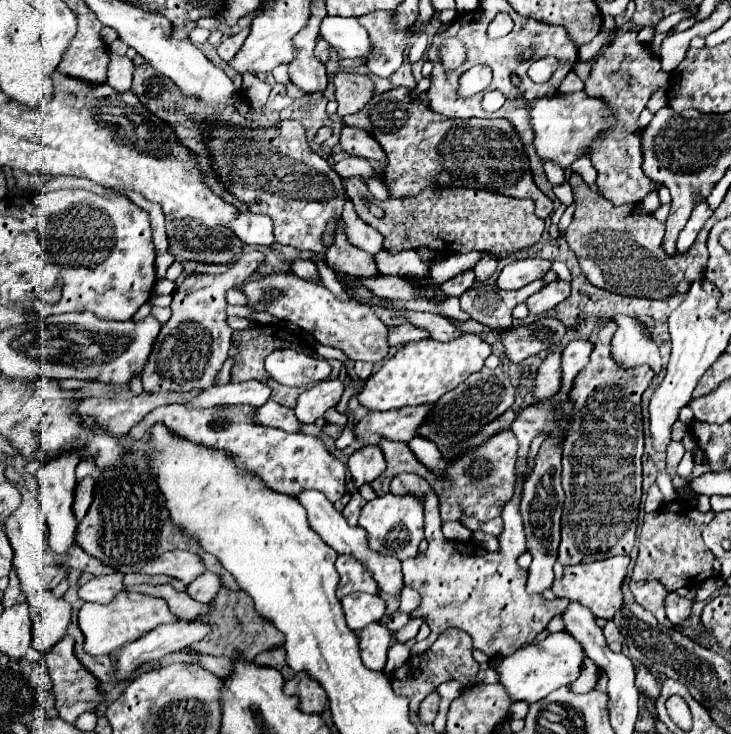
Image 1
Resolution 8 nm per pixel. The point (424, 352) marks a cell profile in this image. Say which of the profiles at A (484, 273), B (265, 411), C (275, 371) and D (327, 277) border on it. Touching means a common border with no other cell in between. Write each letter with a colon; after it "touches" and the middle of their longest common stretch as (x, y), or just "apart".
A: apart
B: apart
C: apart
D: apart

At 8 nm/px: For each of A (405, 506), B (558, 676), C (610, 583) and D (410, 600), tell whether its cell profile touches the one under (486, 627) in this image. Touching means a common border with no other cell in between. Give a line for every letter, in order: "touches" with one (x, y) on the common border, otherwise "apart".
A: touches (421, 505)
B: touches (514, 651)
C: touches (564, 598)
D: touches (417, 593)

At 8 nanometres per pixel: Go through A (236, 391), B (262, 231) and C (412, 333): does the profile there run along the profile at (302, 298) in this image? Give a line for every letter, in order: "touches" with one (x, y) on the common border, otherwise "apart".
A: apart
B: apart
C: touches (387, 339)

